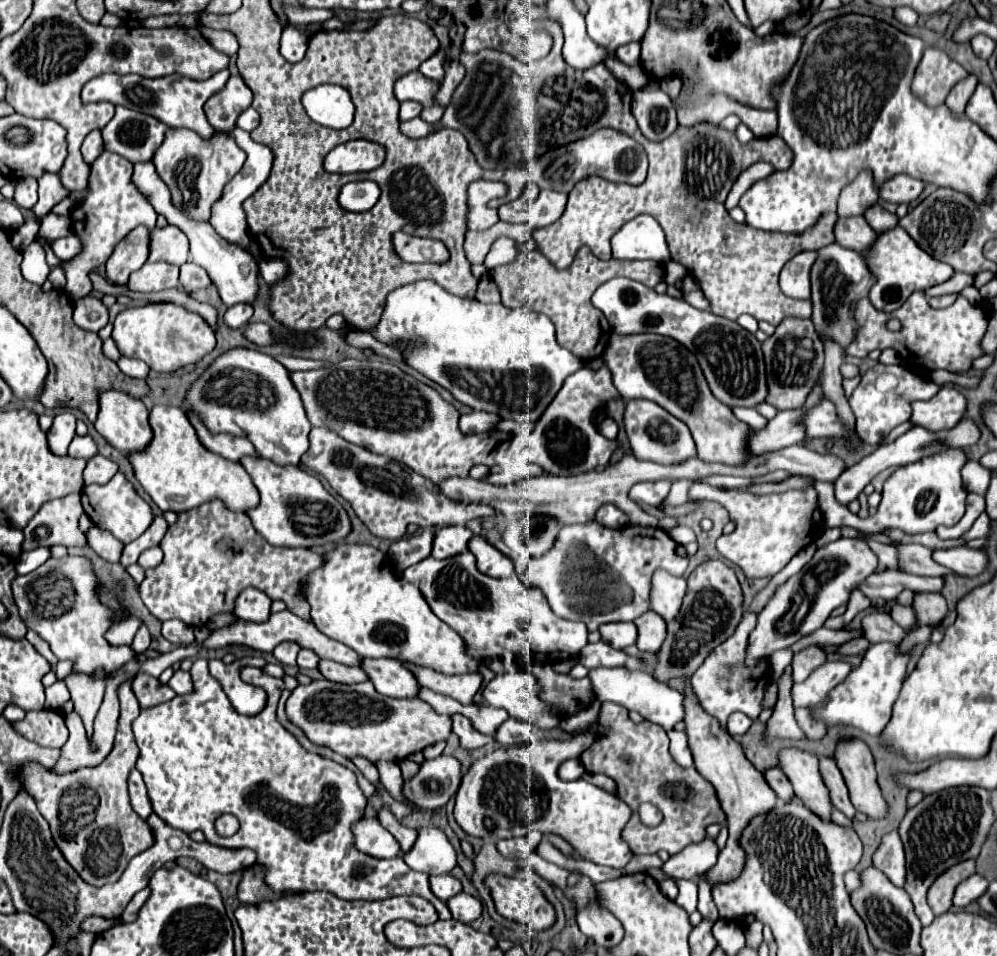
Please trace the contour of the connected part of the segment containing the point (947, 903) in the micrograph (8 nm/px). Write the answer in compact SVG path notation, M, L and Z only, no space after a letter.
M960 861L960 865L950 867L942 873L942 877L936 877L936 881L928 889L928 905L930 909L940 915L952 907L952 893L960 881L970 877L974 873L974 861Z

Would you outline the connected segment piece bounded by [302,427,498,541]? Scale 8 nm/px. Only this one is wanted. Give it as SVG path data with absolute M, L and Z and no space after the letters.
M314 427L310 431L310 449L302 455L302 465L326 477L330 487L352 505L354 513L368 527L368 531L380 539L396 541L404 537L410 523L428 529L440 525L466 525L470 519L498 515L498 511L488 503L458 503L448 499L438 485L420 473L412 471L410 475L406 467L402 469L402 465L390 457L352 445L324 427Z

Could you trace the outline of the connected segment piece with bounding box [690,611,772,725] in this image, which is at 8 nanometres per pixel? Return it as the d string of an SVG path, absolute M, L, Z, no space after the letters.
M746 611L740 625L736 627L734 635L728 637L724 643L720 643L704 661L704 665L692 675L690 685L694 689L694 693L700 699L700 705L714 715L722 725L726 725L726 719L734 713L734 711L742 711L746 713L752 721L756 721L756 717L762 711L762 699L768 687L768 679L772 679L770 675L770 663L768 659L758 659L754 667L748 667L746 661L746 647L748 647L748 635L754 629L754 613Z

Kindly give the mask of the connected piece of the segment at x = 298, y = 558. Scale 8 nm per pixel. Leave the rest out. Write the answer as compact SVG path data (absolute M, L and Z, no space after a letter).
M220 499L202 503L196 509L178 513L178 521L168 527L166 535L160 541L160 549L164 551L164 559L160 565L146 569L146 577L140 585L140 597L150 613L160 619L180 619L190 627L204 627L216 613L234 613L234 601L242 589L254 587L264 591L270 599L280 599L286 603L286 609L298 615L304 621L310 621L310 605L300 595L300 581L306 575L322 565L320 553L304 547L274 547L260 537L246 513L236 513L226 509Z

